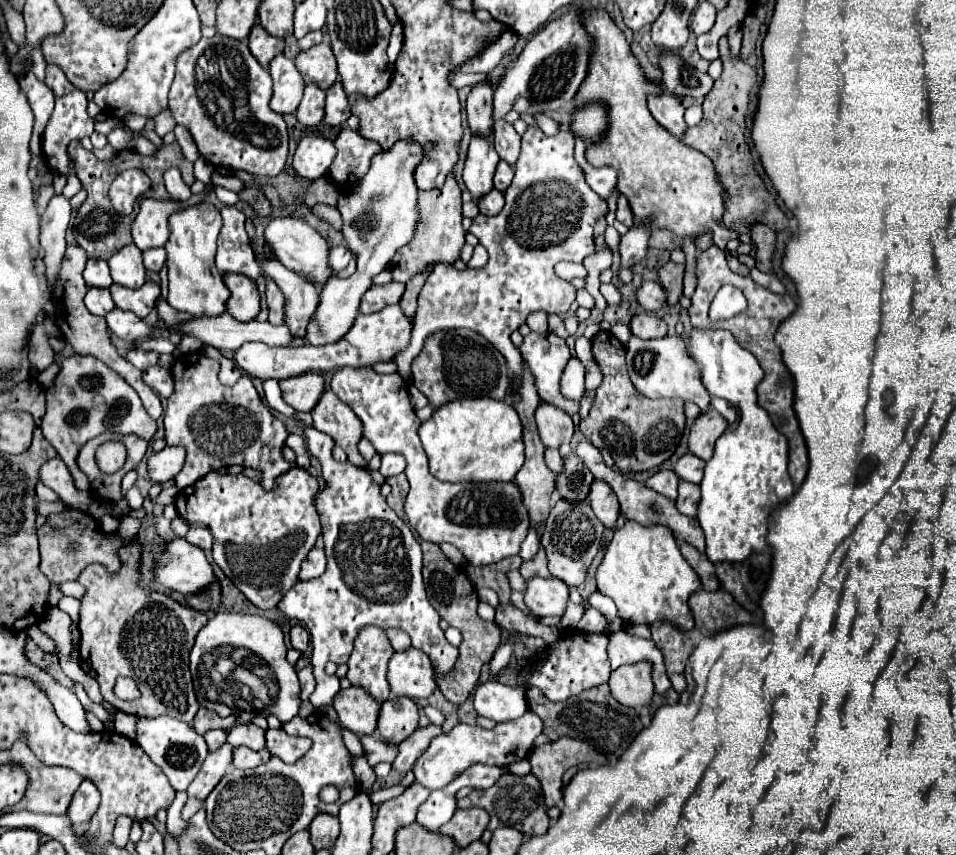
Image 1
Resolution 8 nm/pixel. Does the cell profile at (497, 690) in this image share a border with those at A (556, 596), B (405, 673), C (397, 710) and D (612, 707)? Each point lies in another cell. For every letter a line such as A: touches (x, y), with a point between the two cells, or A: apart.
A: apart
B: apart
C: apart
D: touches (526, 698)

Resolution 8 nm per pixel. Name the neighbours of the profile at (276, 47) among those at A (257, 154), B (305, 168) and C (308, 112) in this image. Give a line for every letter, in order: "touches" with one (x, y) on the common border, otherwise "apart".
A: touches (254, 56)
B: apart
C: apart

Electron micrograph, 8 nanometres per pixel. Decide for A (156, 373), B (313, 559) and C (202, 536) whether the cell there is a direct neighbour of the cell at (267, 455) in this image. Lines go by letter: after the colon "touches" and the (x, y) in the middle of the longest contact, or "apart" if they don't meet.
A: touches (172, 383)
B: apart
C: apart

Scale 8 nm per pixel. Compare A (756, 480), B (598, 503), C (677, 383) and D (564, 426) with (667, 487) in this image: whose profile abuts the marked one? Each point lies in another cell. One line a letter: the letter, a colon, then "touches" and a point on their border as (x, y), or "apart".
A: apart
B: apart
C: apart
D: apart

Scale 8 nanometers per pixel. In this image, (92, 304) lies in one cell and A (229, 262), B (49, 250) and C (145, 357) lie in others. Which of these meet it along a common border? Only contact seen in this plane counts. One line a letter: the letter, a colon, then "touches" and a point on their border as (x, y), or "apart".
A: apart
B: apart
C: apart

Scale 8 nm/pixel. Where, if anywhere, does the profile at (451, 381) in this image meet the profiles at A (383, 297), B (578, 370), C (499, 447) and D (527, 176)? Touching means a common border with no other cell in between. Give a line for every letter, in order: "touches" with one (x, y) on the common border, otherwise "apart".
A: apart
B: apart
C: touches (469, 398)
D: touches (475, 332)

